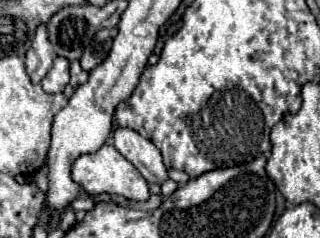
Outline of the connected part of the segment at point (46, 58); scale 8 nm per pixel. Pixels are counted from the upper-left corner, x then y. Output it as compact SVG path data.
M40 24L36 28L32 46L26 52L26 72L32 78L32 82L40 82L48 74L48 70L52 68L54 56L56 54L48 40L48 28L46 28L46 24Z

